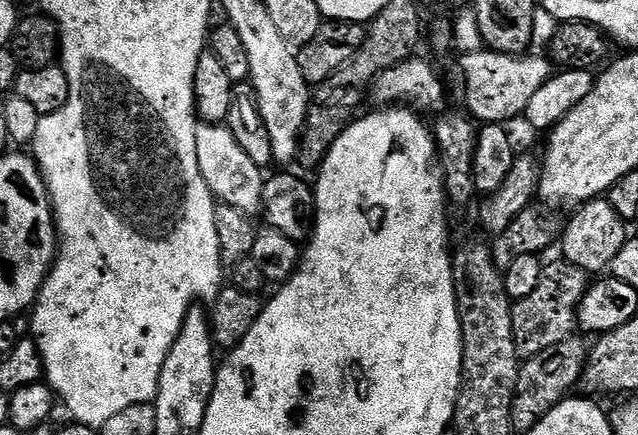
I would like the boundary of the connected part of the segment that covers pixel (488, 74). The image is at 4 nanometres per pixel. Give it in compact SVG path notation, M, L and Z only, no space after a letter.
M487 49L470 52L459 56L460 67L466 81L465 110L479 124L501 123L509 124L509 119L525 116L528 101L540 93L540 89L554 73L551 60L544 56L508 55Z

